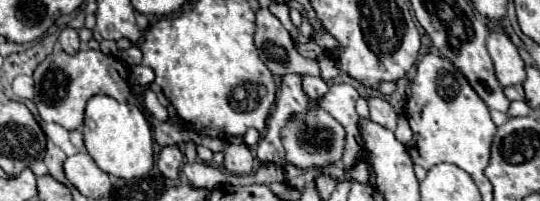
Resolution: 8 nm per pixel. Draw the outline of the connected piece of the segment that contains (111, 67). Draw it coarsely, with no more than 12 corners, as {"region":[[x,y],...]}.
{"region":[[99,49],[47,55],[33,73],[43,121],[69,131],[93,95],[131,95],[123,61]]}

